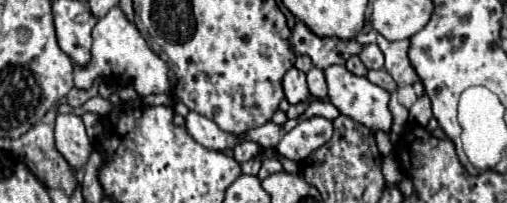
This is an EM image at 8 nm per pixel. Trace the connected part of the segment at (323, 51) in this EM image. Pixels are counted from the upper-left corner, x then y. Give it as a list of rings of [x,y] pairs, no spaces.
[[[297,23],[293,29],[291,45],[297,55],[309,55],[313,65],[325,69],[329,65],[345,65],[345,61],[353,55],[361,53],[361,43],[357,39],[343,41],[333,37],[317,37],[309,27]]]

